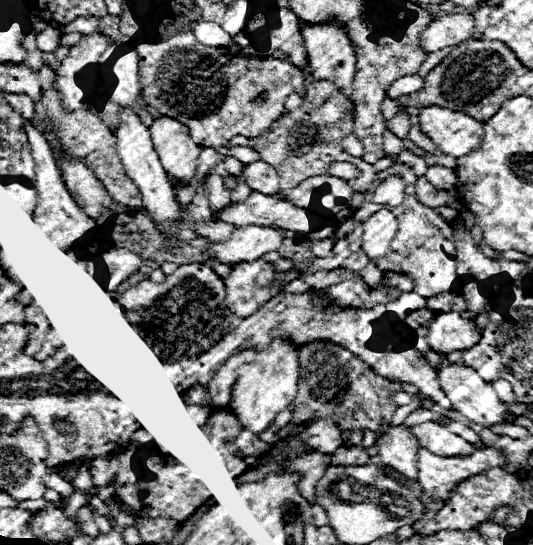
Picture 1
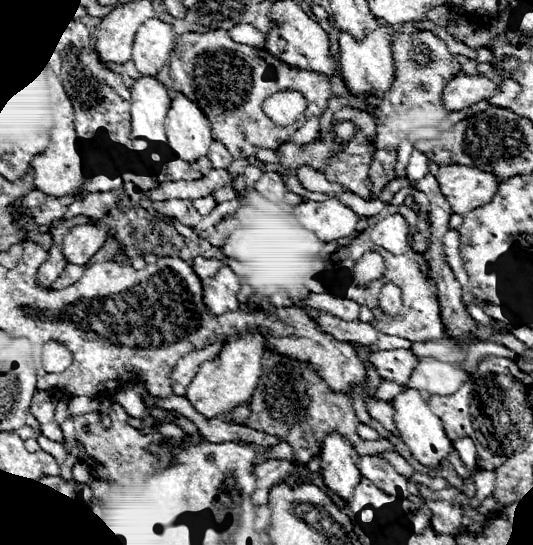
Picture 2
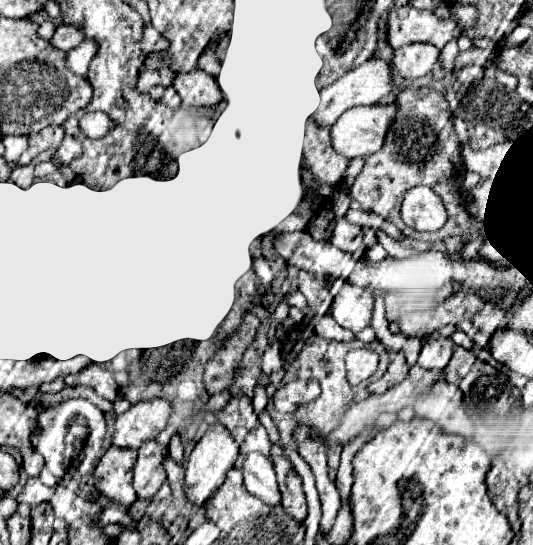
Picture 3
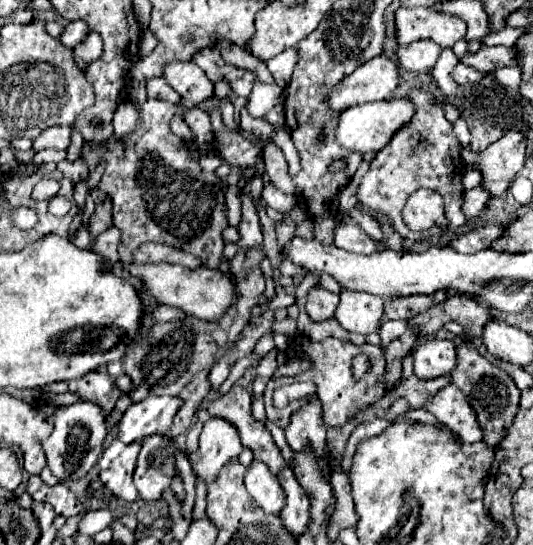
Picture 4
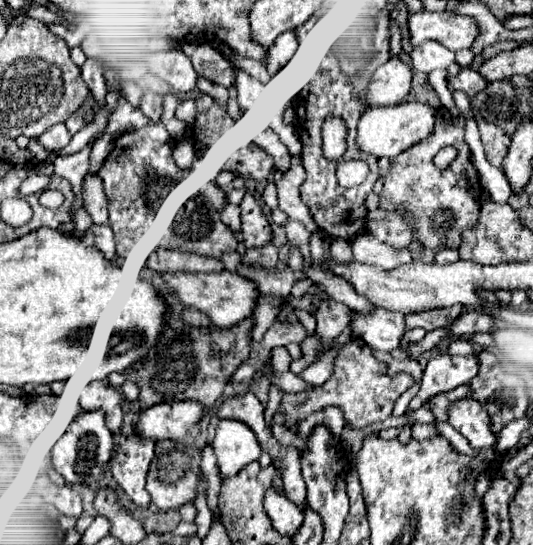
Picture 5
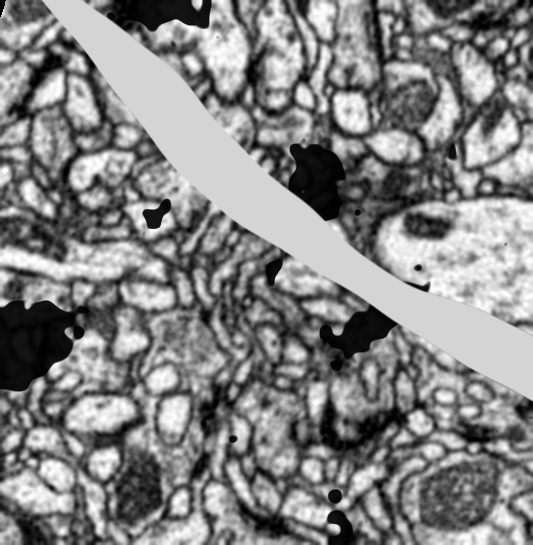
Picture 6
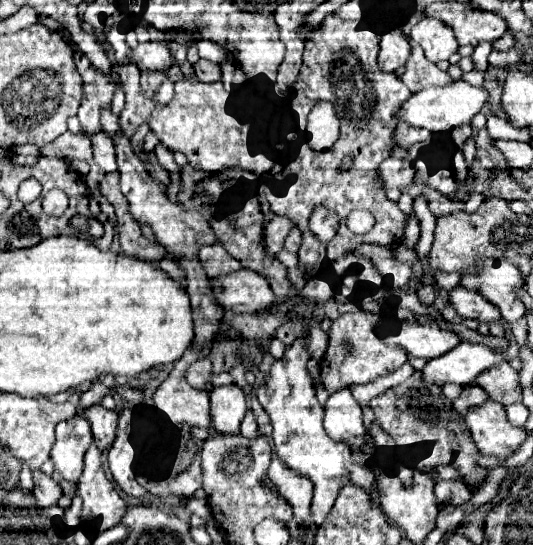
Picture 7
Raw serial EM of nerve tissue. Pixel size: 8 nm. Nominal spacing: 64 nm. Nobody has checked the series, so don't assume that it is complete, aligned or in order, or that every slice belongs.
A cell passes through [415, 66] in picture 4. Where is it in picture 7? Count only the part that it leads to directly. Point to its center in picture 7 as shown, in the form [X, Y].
[439, 42]

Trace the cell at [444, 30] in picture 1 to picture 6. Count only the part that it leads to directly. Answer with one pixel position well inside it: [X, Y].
[31, 194]

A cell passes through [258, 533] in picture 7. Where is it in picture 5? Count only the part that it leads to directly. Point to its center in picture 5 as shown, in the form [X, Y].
[287, 521]

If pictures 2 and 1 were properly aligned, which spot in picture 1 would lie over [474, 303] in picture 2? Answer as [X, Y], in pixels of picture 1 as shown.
[487, 241]

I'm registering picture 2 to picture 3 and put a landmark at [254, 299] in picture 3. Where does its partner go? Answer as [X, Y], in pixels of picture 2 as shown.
[284, 296]

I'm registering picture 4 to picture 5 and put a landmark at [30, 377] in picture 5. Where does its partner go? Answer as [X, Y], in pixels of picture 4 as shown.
[35, 380]

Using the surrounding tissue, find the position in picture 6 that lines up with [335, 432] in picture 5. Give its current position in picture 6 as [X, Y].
[261, 89]

